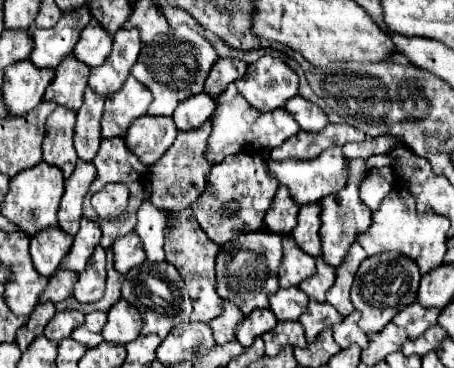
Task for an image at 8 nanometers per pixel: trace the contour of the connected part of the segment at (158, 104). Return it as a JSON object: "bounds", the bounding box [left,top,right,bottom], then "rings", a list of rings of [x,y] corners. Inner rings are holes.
{"bounds":[131,24,219,116],"rings":[[[185,24],[157,36],[149,44],[143,44],[141,54],[139,54],[137,64],[133,66],[131,74],[141,84],[145,84],[153,94],[153,102],[151,102],[147,114],[151,114],[151,116],[171,116],[175,106],[181,100],[203,92],[203,82],[209,74],[209,68],[217,60],[219,60],[219,56],[215,52],[215,48],[203,36],[199,36],[195,30],[191,30]]]}

